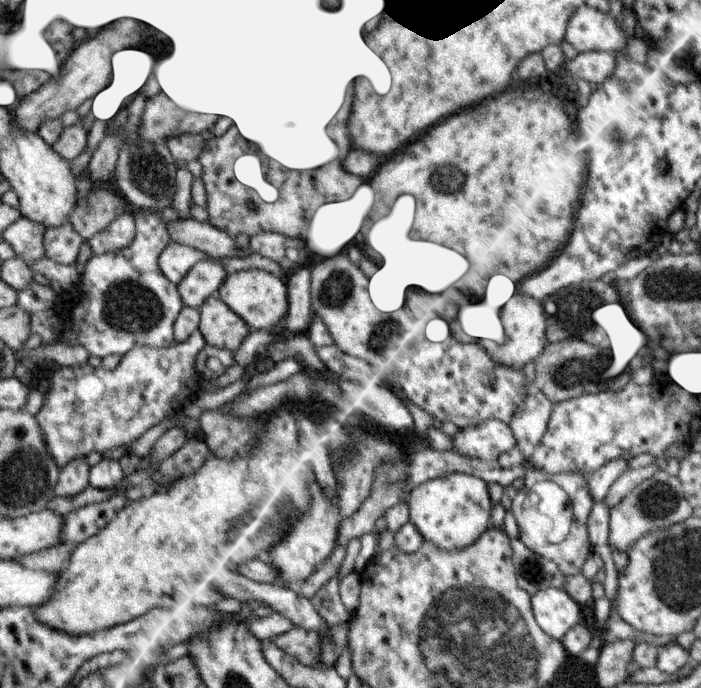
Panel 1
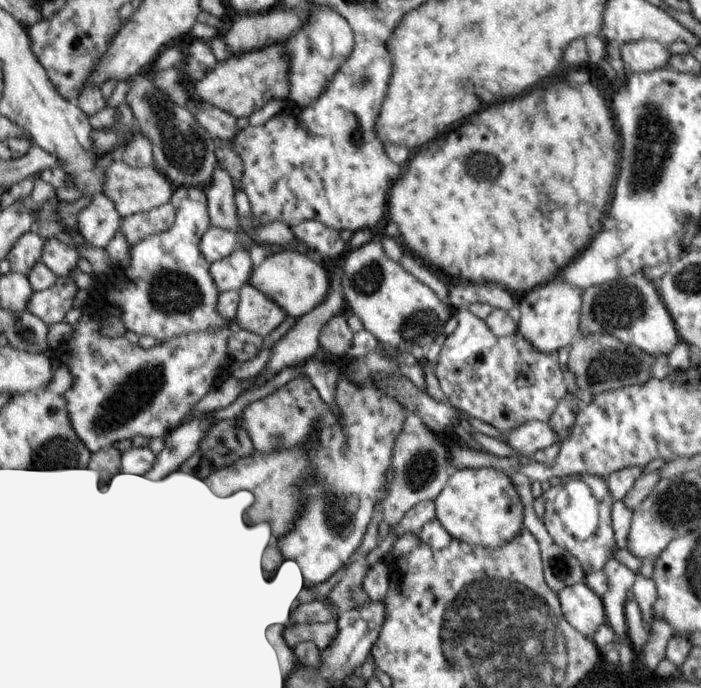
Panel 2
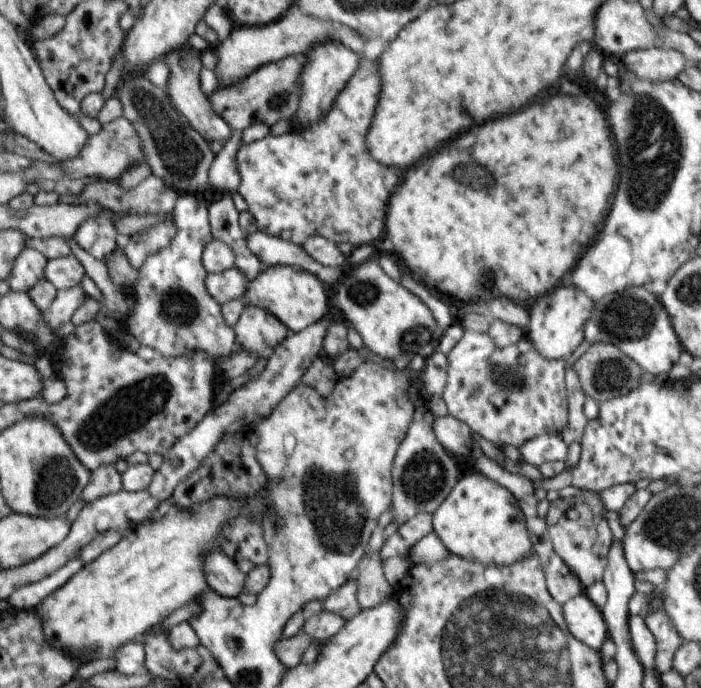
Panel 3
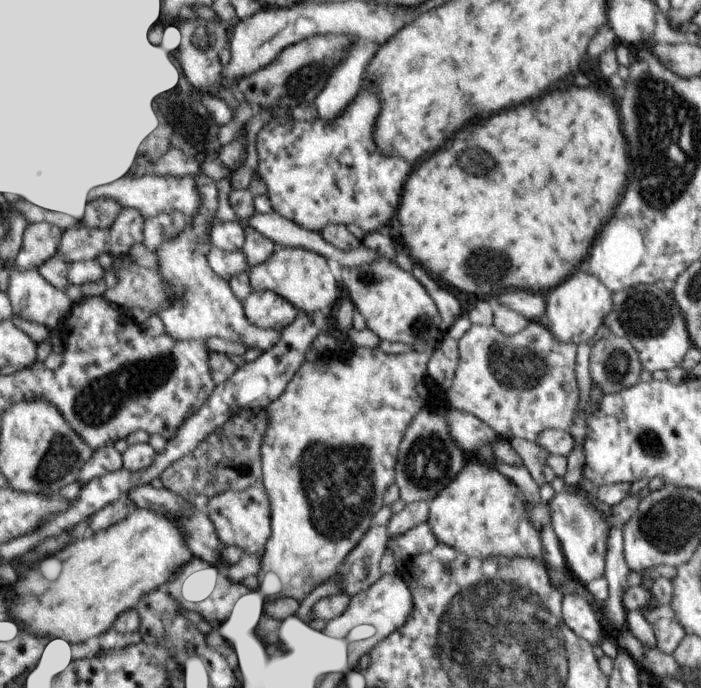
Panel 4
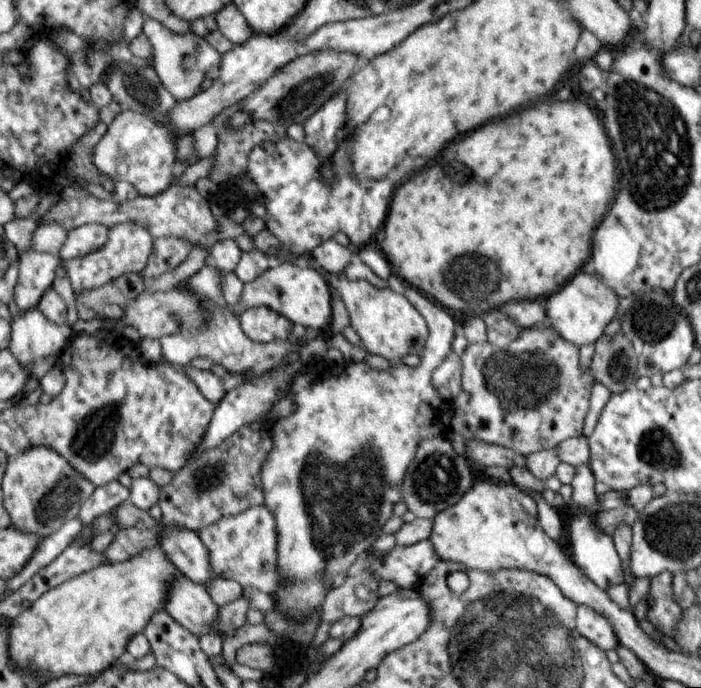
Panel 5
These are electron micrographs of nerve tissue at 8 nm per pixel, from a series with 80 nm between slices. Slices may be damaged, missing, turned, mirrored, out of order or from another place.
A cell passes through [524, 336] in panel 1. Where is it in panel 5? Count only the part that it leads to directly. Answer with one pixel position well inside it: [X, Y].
[580, 312]

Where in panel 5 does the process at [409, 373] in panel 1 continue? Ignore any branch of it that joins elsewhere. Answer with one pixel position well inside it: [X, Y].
[531, 397]

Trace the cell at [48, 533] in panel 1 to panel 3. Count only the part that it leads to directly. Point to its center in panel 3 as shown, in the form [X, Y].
[18, 540]

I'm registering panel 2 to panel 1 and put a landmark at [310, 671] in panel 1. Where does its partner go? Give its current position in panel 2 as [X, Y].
[332, 662]

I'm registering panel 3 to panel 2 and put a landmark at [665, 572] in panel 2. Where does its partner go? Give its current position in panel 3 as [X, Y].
[663, 583]

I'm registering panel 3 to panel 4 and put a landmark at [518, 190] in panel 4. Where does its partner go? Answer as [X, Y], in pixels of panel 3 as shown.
[508, 200]

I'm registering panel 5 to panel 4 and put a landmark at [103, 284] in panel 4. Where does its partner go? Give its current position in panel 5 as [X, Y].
[98, 309]

